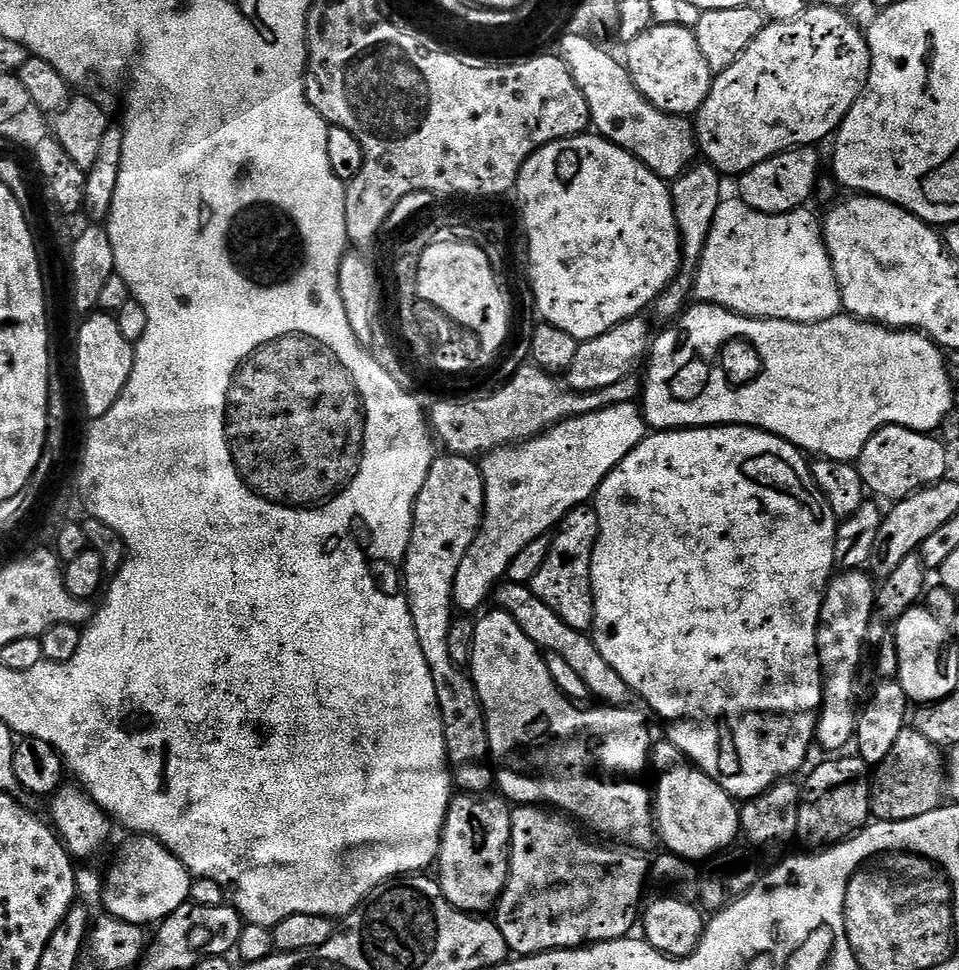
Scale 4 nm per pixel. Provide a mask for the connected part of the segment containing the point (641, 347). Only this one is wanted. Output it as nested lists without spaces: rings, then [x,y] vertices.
[[[643,315],[632,316],[629,320],[623,320],[618,326],[606,330],[593,340],[583,341],[574,354],[574,362],[570,362],[566,373],[567,387],[574,392],[593,392],[602,390],[606,386],[614,386],[614,382],[622,382],[626,377],[633,375],[636,363],[645,359],[650,348],[650,335],[648,336],[648,324]]]

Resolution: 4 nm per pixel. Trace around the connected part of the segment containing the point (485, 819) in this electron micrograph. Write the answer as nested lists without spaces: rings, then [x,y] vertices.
[[[456,794],[449,800],[434,864],[440,867],[440,889],[450,906],[473,914],[488,914],[495,909],[508,881],[511,821],[509,805],[499,795]]]

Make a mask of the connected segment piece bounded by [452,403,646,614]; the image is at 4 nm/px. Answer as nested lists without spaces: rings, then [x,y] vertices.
[[[635,403],[615,404],[590,414],[571,416],[531,440],[494,448],[487,453],[479,461],[484,479],[484,518],[480,522],[480,531],[456,568],[452,586],[453,605],[464,614],[472,614],[475,608],[483,609],[484,599],[487,596],[489,599],[494,586],[505,579],[514,554],[539,536],[551,533],[572,508],[587,505],[595,497],[596,487],[616,469],[622,458],[626,458],[626,454],[630,454],[630,450],[634,450],[634,446],[643,442],[645,435],[643,411]]]

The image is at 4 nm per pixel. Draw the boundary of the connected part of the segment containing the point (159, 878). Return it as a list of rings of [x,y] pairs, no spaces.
[[[133,835],[120,848],[116,861],[109,866],[103,877],[103,911],[115,920],[139,924],[159,925],[174,910],[189,903],[188,895],[194,879],[188,867],[153,836]]]

